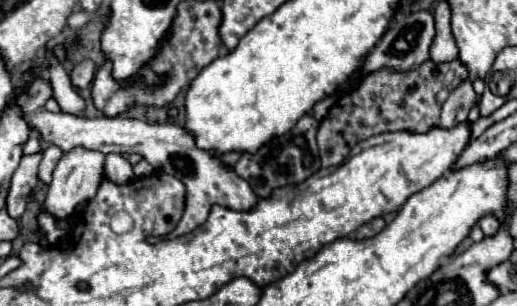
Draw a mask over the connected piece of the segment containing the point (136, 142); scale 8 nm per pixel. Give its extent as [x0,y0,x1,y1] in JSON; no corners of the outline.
[28,110,258,236]

